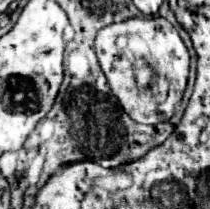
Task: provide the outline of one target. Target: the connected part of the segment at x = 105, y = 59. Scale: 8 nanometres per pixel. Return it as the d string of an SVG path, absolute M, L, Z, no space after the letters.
M157 16L109 24L95 38L95 54L111 92L133 120L141 124L159 124L173 116L187 86L191 56L169 20Z

